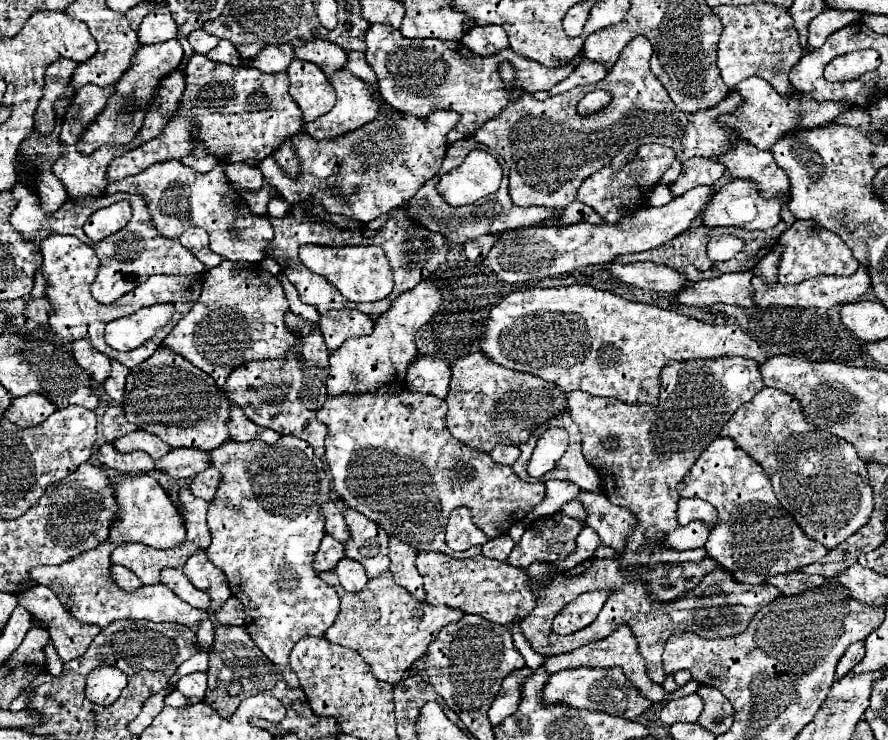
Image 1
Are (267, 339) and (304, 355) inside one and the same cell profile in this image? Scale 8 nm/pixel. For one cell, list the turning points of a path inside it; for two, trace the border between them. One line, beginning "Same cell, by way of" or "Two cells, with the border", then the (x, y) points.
Two cells, with the border (222, 388), (226, 384), (228, 375), (245, 362), (266, 359), (284, 360), (302, 344), (302, 336), (286, 325), (285, 316), (289, 310)

